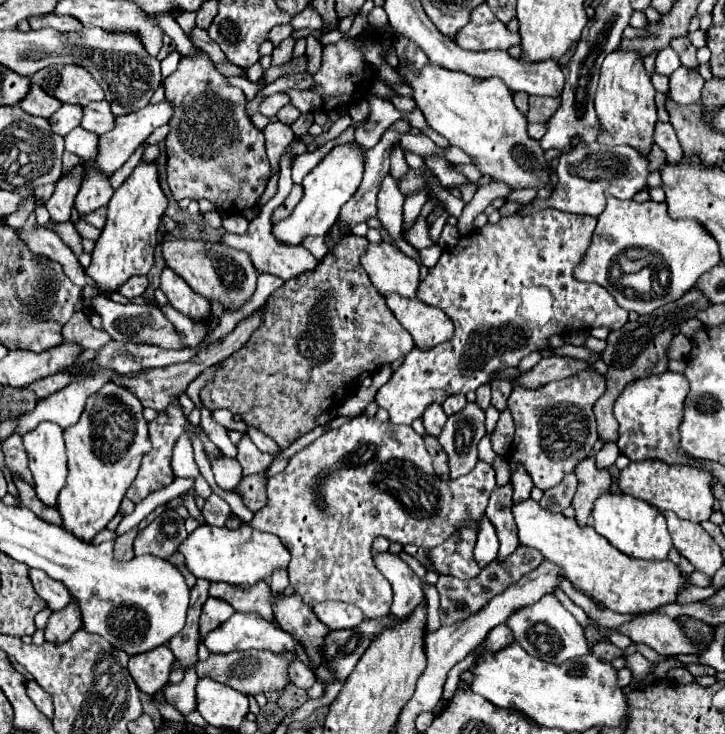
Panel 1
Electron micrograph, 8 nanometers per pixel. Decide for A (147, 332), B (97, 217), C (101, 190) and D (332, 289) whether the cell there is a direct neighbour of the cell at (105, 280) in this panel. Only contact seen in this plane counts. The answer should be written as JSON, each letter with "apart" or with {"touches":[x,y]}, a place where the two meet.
{"A":{"touches":[95,295]},"B":{"touches":[105,219]},"C":{"touches":[110,198]},"D":"apart"}

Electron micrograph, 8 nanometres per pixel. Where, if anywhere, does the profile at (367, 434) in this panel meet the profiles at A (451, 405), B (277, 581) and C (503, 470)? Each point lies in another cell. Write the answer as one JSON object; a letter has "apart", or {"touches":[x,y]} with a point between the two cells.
{"A":"apart","B":{"touches":[288,576]},"C":{"touches":[494,475]}}

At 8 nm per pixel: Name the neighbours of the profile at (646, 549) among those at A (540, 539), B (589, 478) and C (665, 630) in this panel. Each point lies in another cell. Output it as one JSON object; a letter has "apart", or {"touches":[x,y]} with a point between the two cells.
{"A":{"touches":[622,552]},"B":{"touches":[594,504]},"C":"apart"}

